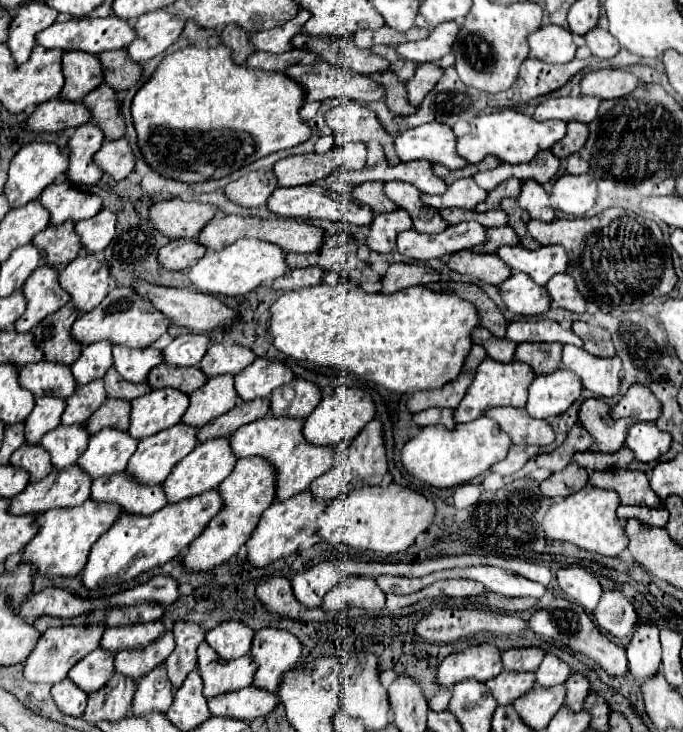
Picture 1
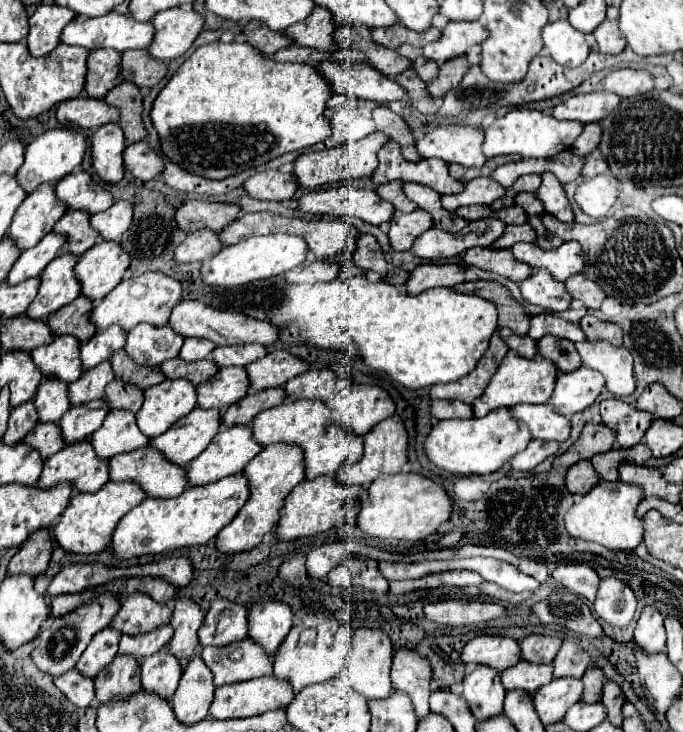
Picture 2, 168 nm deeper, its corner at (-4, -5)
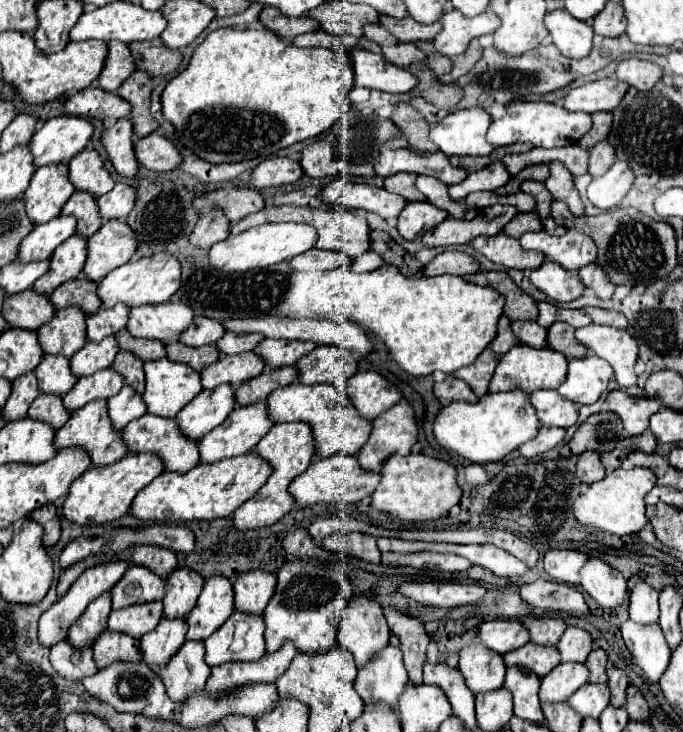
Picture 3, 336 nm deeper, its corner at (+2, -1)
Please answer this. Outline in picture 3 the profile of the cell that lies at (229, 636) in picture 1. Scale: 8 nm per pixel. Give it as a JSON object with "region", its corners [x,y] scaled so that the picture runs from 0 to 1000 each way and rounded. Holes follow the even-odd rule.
{"region":[[[329,788],[300,794],[286,832],[274,843],[274,876],[300,876],[315,865],[344,835],[341,799]]]}

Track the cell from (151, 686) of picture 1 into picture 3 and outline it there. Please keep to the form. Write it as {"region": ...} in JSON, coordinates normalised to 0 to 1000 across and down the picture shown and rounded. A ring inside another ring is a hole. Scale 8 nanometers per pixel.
{"region":[[[239,843],[236,851],[221,865],[206,870],[209,903],[224,917],[233,917],[265,887],[265,881],[271,878],[271,865],[274,865],[271,848],[265,848],[265,846],[253,848],[253,846]]]}

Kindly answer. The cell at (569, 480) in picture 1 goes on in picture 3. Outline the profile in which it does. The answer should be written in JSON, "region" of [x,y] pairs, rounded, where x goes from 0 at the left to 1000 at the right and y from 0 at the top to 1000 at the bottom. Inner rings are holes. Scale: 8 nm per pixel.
{"region":[[[871,616],[851,619],[845,627],[845,646],[842,649],[848,654],[857,654],[859,660],[868,660],[868,657],[886,652],[886,641],[877,630],[877,619],[871,619]]]}

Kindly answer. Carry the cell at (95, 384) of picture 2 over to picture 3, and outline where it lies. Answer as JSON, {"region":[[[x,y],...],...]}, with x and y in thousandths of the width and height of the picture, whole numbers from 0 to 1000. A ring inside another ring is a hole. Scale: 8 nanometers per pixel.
{"region":[[[154,460],[148,469],[127,469],[116,482],[104,490],[104,507],[113,518],[136,512],[148,504],[160,504],[171,485],[174,474],[168,460]]]}

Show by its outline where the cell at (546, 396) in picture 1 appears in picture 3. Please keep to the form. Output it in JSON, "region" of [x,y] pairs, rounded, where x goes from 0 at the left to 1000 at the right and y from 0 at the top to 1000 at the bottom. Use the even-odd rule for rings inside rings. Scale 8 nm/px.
{"region":[[[862,485],[857,490],[839,490],[833,493],[830,515],[816,534],[821,537],[821,542],[839,551],[862,553],[871,551],[889,531],[895,512],[898,504],[892,501],[892,496],[880,493],[871,485]]]}

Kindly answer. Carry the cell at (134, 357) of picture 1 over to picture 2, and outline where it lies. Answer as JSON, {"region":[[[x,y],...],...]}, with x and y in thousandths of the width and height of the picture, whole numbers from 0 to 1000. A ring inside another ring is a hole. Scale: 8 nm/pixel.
{"region":[[[204,441],[186,455],[183,480],[204,499],[236,499],[239,493],[262,485],[268,463],[271,460],[256,455],[250,444],[227,447],[218,441]]]}

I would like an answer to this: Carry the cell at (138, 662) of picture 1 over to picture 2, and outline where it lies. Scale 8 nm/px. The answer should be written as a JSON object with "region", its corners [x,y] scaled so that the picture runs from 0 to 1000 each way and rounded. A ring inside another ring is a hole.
{"region":[[[236,854],[218,865],[204,865],[204,867],[177,867],[174,876],[174,892],[180,895],[195,895],[201,903],[215,898],[218,892],[230,892],[239,881],[245,881],[253,870],[250,854]]]}

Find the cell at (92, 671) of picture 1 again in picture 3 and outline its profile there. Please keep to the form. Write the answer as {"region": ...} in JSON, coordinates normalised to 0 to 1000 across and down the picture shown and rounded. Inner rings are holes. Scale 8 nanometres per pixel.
{"region":[[[151,810],[145,818],[139,818],[127,829],[122,843],[101,859],[101,878],[110,887],[136,884],[136,878],[142,876],[148,862],[154,862],[163,835],[165,835],[163,832],[163,813]]]}

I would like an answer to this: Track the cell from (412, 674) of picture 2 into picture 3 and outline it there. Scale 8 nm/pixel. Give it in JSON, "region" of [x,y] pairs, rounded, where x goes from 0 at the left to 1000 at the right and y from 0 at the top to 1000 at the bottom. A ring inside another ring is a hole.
{"region":[[[564,832],[564,846],[572,862],[572,881],[587,887],[590,906],[605,936],[619,933],[619,906],[628,870],[616,848],[584,837],[581,832]]]}

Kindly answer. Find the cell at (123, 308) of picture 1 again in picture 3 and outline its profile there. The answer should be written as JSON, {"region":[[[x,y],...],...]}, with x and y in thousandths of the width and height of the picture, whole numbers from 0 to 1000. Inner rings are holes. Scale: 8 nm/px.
{"region":[[[227,346],[221,351],[206,351],[198,359],[183,359],[163,370],[142,392],[142,403],[148,408],[151,422],[163,422],[171,414],[189,417],[189,422],[204,417],[236,417],[250,408],[250,403],[262,395],[265,365],[262,357],[247,346]]]}

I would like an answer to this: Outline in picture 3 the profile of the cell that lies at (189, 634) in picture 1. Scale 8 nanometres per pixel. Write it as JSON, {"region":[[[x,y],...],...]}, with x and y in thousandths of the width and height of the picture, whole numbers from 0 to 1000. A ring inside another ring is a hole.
{"region":[[[256,777],[250,788],[245,788],[242,799],[242,843],[247,846],[274,846],[283,827],[288,827],[288,816],[294,810],[297,791],[277,777]]]}

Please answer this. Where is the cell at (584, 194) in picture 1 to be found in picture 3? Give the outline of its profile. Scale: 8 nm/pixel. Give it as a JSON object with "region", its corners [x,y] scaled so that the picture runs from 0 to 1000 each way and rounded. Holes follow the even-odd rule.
{"region":[[[900,220],[886,239],[871,242],[862,250],[859,269],[871,283],[889,288],[909,277],[909,272],[924,258],[924,250],[927,250],[927,236],[921,225],[915,220]]]}

